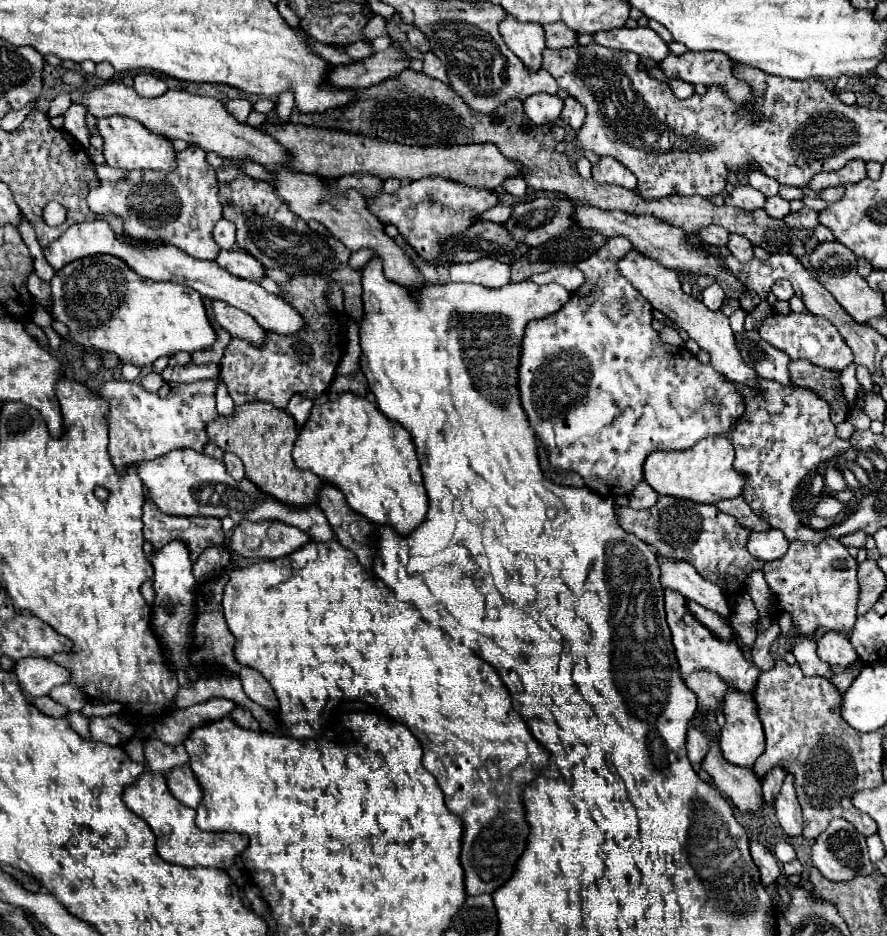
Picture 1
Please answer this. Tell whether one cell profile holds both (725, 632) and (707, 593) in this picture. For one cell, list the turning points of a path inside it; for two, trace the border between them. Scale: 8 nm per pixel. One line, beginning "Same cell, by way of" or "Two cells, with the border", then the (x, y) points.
Two cells, with the border (687, 601), (697, 602), (698, 604), (704, 606), (704, 608), (716, 612), (717, 615), (721, 616), (721, 619), (727, 620), (729, 623), (731, 623)

